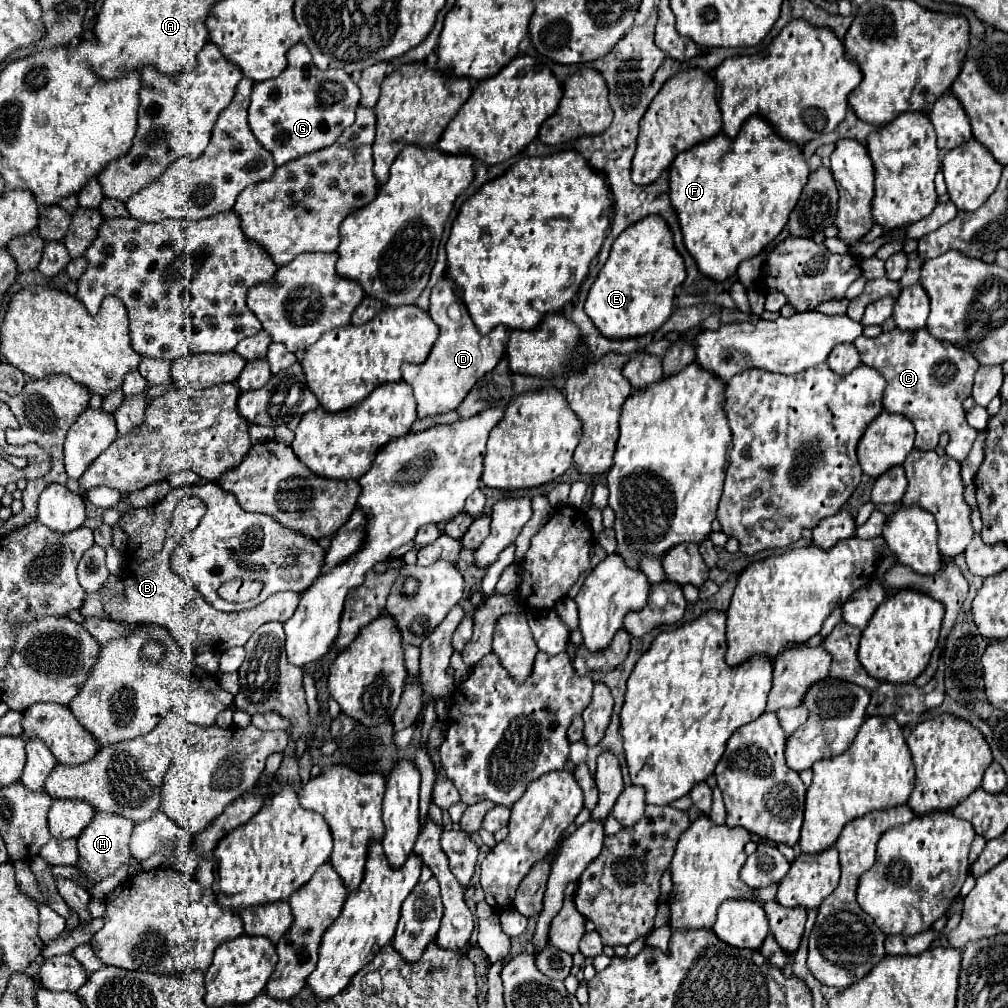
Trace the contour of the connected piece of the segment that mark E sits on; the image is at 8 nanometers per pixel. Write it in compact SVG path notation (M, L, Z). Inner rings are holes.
M650 215L622 231L612 247L608 263L596 277L588 299L586 315L606 339L630 339L658 331L674 311L676 287L686 279L686 267L672 243L668 223Z

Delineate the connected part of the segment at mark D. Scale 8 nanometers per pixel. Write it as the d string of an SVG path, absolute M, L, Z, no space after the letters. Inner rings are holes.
M440 279L438 285L432 289L430 311L428 311L440 329L438 341L434 343L428 359L422 365L404 363L402 367L402 379L414 389L420 419L454 411L462 403L462 399L468 395L468 391L476 385L476 381L486 373L490 373L504 355L506 327L496 327L496 331L492 331L490 335L480 335L466 309L462 309L460 323L450 321L446 309L456 301L458 299L454 295L452 281Z

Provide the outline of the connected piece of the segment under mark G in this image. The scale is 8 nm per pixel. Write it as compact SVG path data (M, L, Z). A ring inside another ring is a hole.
M304 43L288 51L288 67L268 83L256 83L248 109L248 123L260 145L272 153L280 167L302 155L330 147L346 127L354 123L360 89L346 71L318 71Z

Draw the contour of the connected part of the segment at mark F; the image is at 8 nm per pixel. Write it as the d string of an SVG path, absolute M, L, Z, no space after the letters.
M758 115L744 123L736 139L728 139L720 133L688 151L682 151L672 161L668 173L670 205L678 215L684 245L694 257L700 273L714 281L726 281L736 273L738 263L756 257L772 239L776 239L776 235L788 223L788 215L792 213L808 175L810 169L802 149L796 143L788 143L776 135L772 125L768 125L764 119L758 119Z

